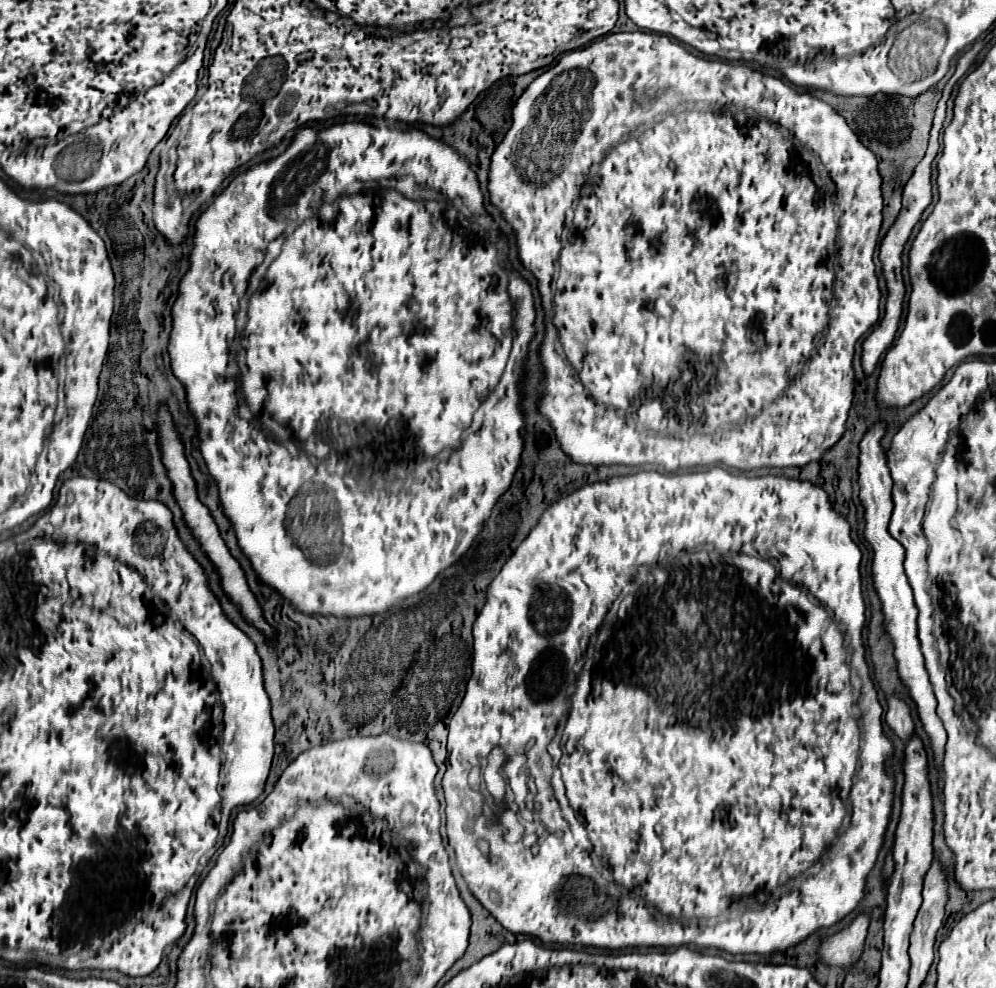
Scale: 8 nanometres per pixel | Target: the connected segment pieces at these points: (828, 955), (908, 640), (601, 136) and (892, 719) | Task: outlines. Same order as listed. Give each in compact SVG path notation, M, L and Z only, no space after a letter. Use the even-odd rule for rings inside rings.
M868 915L856 917L848 929L822 941L820 959L828 965L852 965L852 963L856 963L860 953L862 953L862 947L864 947L866 931L868 931Z
M876 421L862 437L860 441L860 467L858 467L858 483L860 483L860 501L866 509L866 539L874 547L874 587L880 595L880 601L884 605L884 617L886 617L886 631L894 643L894 657L898 661L898 675L902 683L908 687L910 697L916 701L918 717L930 735L934 759L940 767L944 757L944 745L946 745L946 731L942 727L942 721L936 715L936 699L932 693L932 685L928 679L928 671L924 667L924 657L920 653L920 641L916 637L916 605L912 599L912 587L908 583L908 577L904 573L904 547L888 533L888 521L892 515L892 477L886 463L886 453L880 445L880 439L886 433L886 423Z
M636 31L636 33L610 33L610 35L606 35L606 37L602 37L602 39L596 39L594 43L590 43L588 47L582 47L582 49L574 49L574 51L570 51L570 53L566 53L554 67L550 67L548 71L544 71L542 75L538 75L530 85L528 85L528 89L520 95L520 99L514 103L514 107L512 107L512 125L510 125L510 129L506 131L506 135L504 135L504 139L496 145L496 149L494 149L494 153L492 153L492 157L490 157L490 171L488 171L488 193L490 193L490 203L492 205L496 205L500 211L502 211L502 217L512 225L512 229L514 229L514 235L516 235L516 245L518 245L518 259L520 259L520 263L528 269L528 271L532 271L532 275L536 277L536 281L538 281L538 293L540 293L540 297L542 297L542 307L544 307L544 317L546 317L546 335L544 337L544 341L542 341L542 345L540 345L540 365L542 365L542 371L544 371L544 395L540 397L540 401L538 401L538 413L552 425L552 429L554 429L554 433L556 433L556 439L558 439L558 443L560 443L560 449L574 461L574 463L582 463L582 465L616 465L616 463L620 463L620 465L644 465L644 463L654 463L654 465L664 465L668 471L676 471L676 469L682 469L682 467L698 467L698 465L716 465L716 463L726 463L726 465L730 465L730 467L736 467L736 469L742 469L742 471L750 471L750 469L756 469L756 467L802 467L802 465L806 465L806 463L810 463L810 461L818 461L822 455L824 455L824 451L826 449L830 449L832 445L836 445L838 441L840 441L840 437L842 437L842 433L844 433L844 429L846 429L846 421L848 421L848 411L850 411L850 407L852 407L852 401L854 401L854 383L856 383L856 375L854 375L854 369L852 369L852 359L854 359L854 347L856 347L856 341L878 321L878 317L880 317L880 297L882 297L882 293L880 293L880 285L878 285L878 275L876 275L876 265L874 265L874 251L876 251L876 247L878 247L878 241L880 241L880 229L882 229L882 207L884 207L884 199L882 199L882 177L880 177L880 173L878 173L878 161L876 161L876 155L868 149L868 147L864 147L860 141L858 141L858 137L856 137L856 133L850 129L850 125L846 123L846 119L842 117L842 115L838 115L834 109L824 101L820 99L816 99L816 97L812 97L810 92L806 91L797 91L795 87L790 84L782 83L780 79L776 79L776 77L772 77L770 75L766 75L763 73L758 73L757 70L753 70L742 62L725 62L718 59L712 60L710 58L698 57L692 54L687 49L684 49L684 46L678 43L672 43L670 39L662 35L658 35L658 33L644 33L644 31ZM658 113L672 113L672 115L668 115L666 119L662 119L660 123L654 123L650 129L646 129L646 131L642 131L638 137L632 137L629 135L631 130L637 128L638 126L644 123L643 119L652 118L654 120L654 116L657 116ZM810 143L810 147L814 149L814 153L822 159L822 163L826 165L822 165L822 179L820 179L820 161L818 161L818 157L806 147ZM836 185L838 185L838 207L842 209L842 217L840 217L840 237L838 237L838 223L836 223L836 213L834 213L834 199L836 199ZM718 206L720 219L708 219L710 215L712 215L712 209ZM570 209L570 213L572 213L572 219L568 221L568 223L564 223L564 217L566 217L566 211ZM838 243L840 243L840 269L838 269L838 273L834 273L834 257L838 255ZM558 257L558 265L560 265L560 273L558 273L558 279L556 279L556 289L554 289L554 297L552 297L552 273L554 273L554 259ZM838 279L838 285L836 285L836 299L838 299L838 303L836 303L836 325L828 325L828 321L830 321L830 315L832 315L832 299L834 299L834 281ZM555 341L560 341L560 347L562 347L562 351L560 349L556 349ZM574 371L576 371L576 375L578 375L578 379L580 379L580 383L584 385L584 389L590 393L590 397L596 401L596 403L604 403L606 407L612 407L614 411L608 411L606 407L600 407L600 405L594 405L594 401L590 401L590 397L586 397L586 393L584 393L584 389L582 389L582 385L578 385L578 379L574 377ZM618 413L620 415L624 415L624 421L626 423L632 423L632 425L620 425L620 417L618 417Z
M898 695L888 697L886 723L902 741L906 741L914 731L914 723L910 717L910 705L904 699L900 699Z

